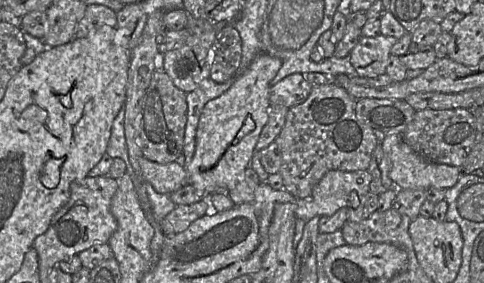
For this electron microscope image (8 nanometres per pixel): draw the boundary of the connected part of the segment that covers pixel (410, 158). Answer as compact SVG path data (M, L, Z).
M386 134L380 140L381 146L391 162L390 178L395 183L396 190L399 189L449 189L453 187L461 176L461 168L435 163L427 160L417 152L415 152L403 139L402 134Z

